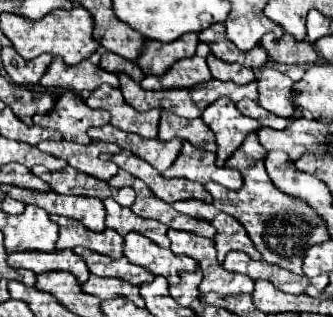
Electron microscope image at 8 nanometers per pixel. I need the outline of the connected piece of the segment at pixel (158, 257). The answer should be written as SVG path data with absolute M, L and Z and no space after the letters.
M131 232L125 236L123 254L129 262L137 266L145 266L155 276L165 276L167 280L177 276L179 272L195 272L199 266L193 258L177 256L171 250L159 248L155 242L145 238L143 234Z

